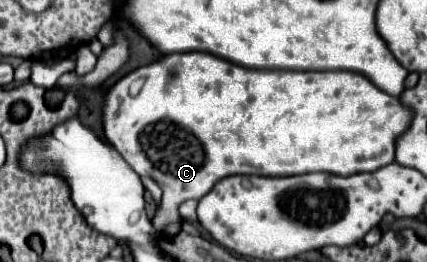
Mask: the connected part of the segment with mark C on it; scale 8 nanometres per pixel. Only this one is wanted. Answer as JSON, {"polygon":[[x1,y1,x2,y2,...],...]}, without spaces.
{"polygon":[[191,51,168,54,145,67,135,69,117,81,105,97,103,105,103,129,105,137,115,145,115,149,123,155,123,159,133,167,137,175,147,175,159,183,163,189,163,201,171,201,179,205,187,199,201,199,219,179,227,175,301,175,313,171,325,171,335,175,355,175,363,171,375,171,387,163,395,161,395,141,407,131,411,125,411,109,407,109,397,97,377,89,365,75,353,71,263,71,263,69,247,69,235,63,229,63,221,57,209,55,207,52]]}

